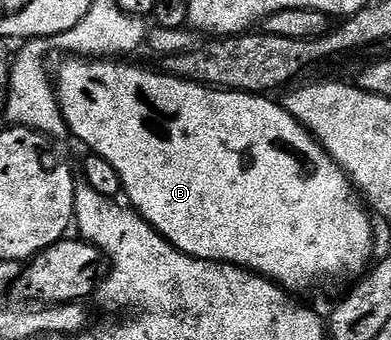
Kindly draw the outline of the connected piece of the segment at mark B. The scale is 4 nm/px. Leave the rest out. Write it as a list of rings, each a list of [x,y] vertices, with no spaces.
[[[67,57],[62,61],[64,63],[59,67],[59,80],[56,78],[53,84],[58,94],[61,113],[64,115],[64,120],[67,123],[68,132],[72,136],[75,134],[88,147],[86,150],[90,154],[105,157],[105,161],[109,161],[109,165],[113,165],[113,169],[117,169],[117,177],[121,177],[121,181],[123,182],[123,195],[126,202],[134,210],[138,211],[145,221],[149,221],[149,225],[153,225],[153,229],[157,229],[164,235],[177,250],[183,251],[187,255],[192,255],[194,259],[210,259],[213,263],[230,263],[232,267],[241,267],[253,271],[256,275],[262,275],[263,278],[271,280],[272,283],[278,283],[288,293],[307,291],[310,287],[315,287],[318,283],[325,282],[326,279],[347,279],[350,275],[359,277],[372,266],[373,258],[371,259],[371,250],[375,247],[375,231],[371,228],[373,215],[369,210],[368,204],[361,198],[360,192],[357,190],[355,184],[348,179],[346,173],[335,164],[333,157],[329,157],[326,149],[289,114],[282,102],[274,103],[271,100],[274,98],[267,95],[250,95],[244,91],[220,91],[214,87],[203,87],[200,83],[191,83],[187,79],[179,79],[176,75],[166,74],[159,69],[156,69],[156,71],[146,71],[143,67],[134,67],[133,64],[129,63],[131,61],[88,61],[86,58],[78,57]]]

